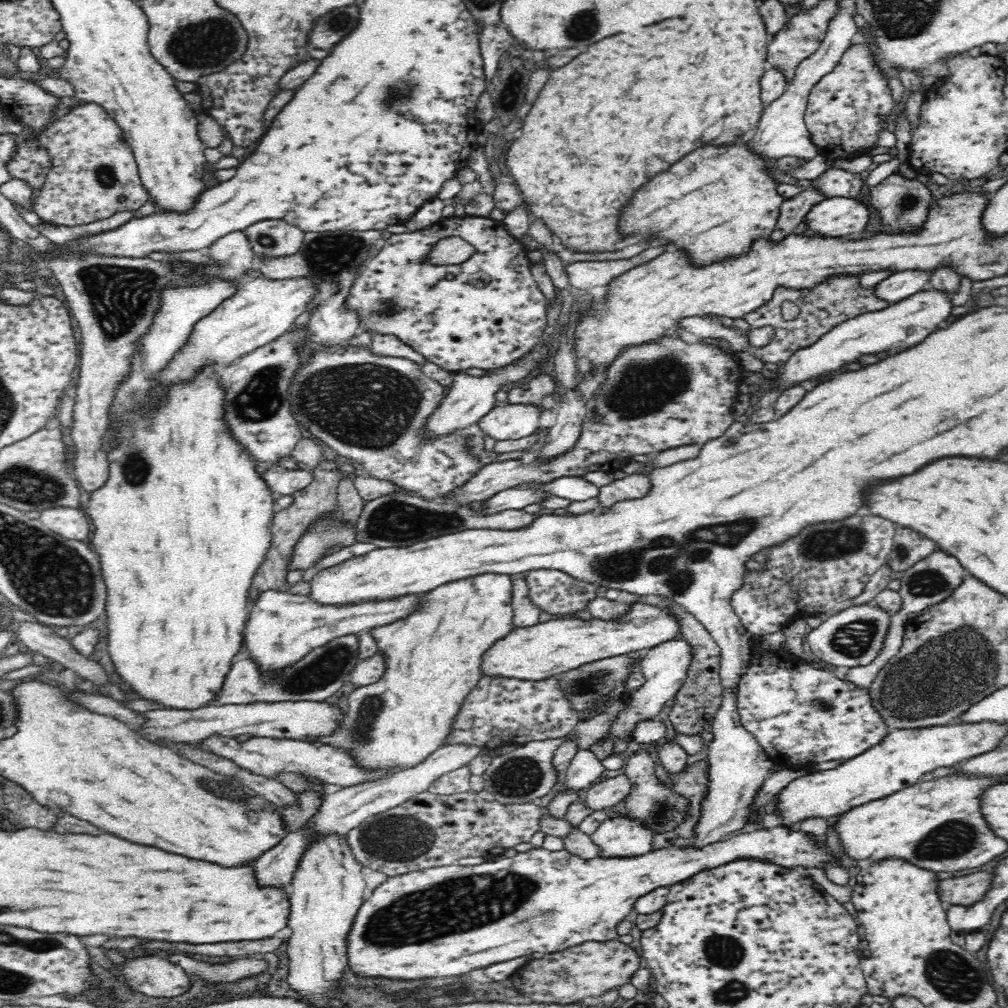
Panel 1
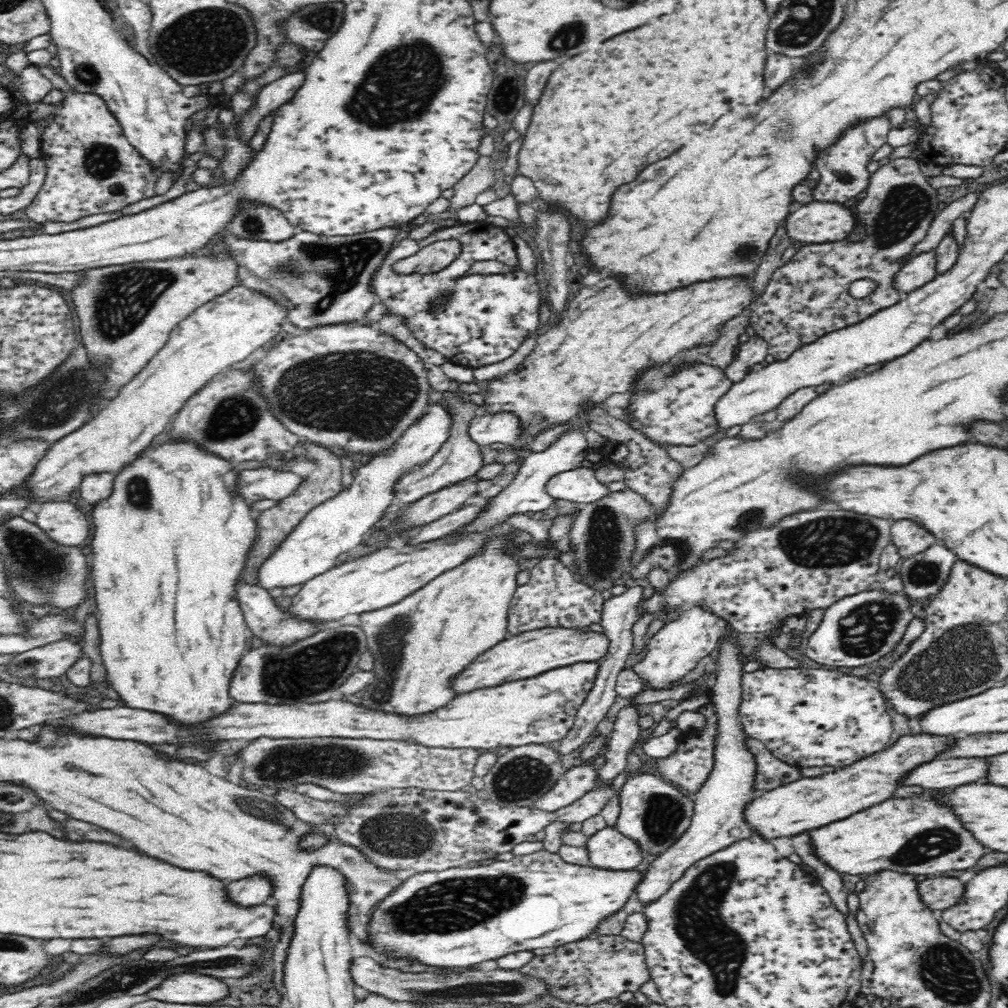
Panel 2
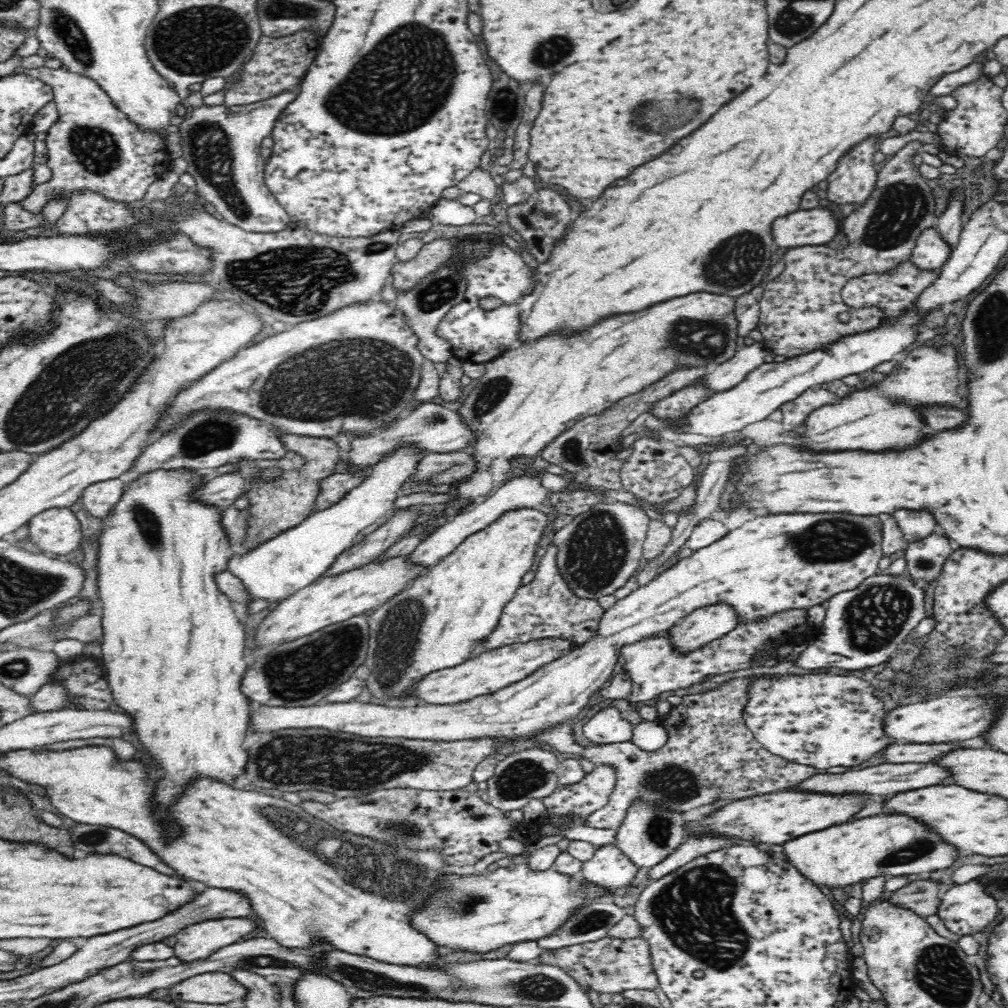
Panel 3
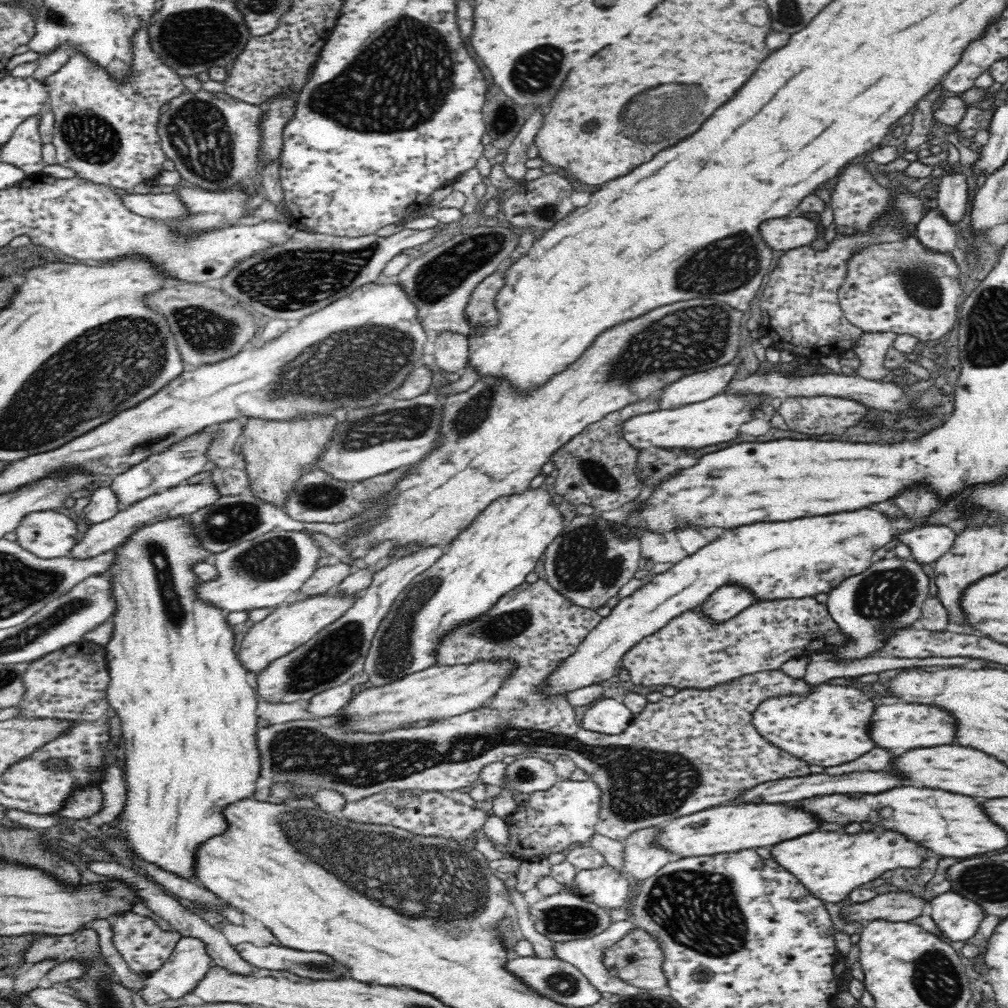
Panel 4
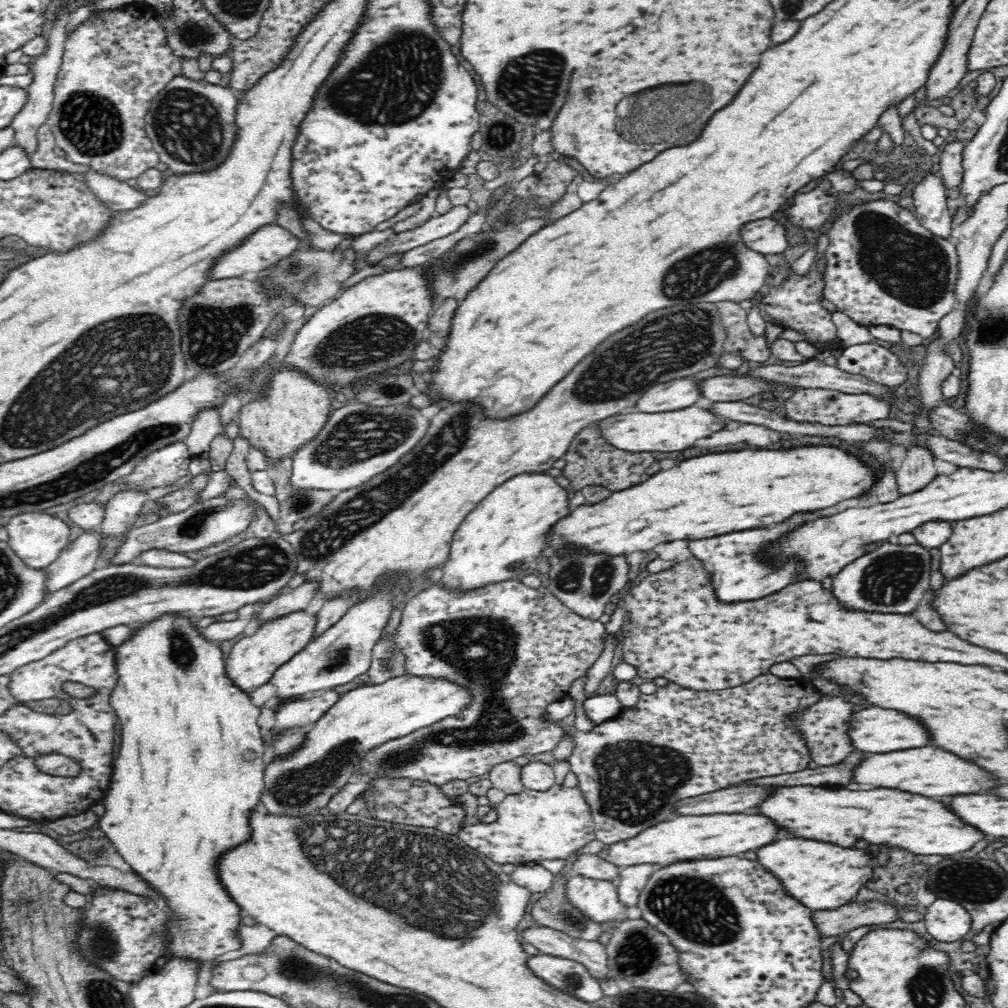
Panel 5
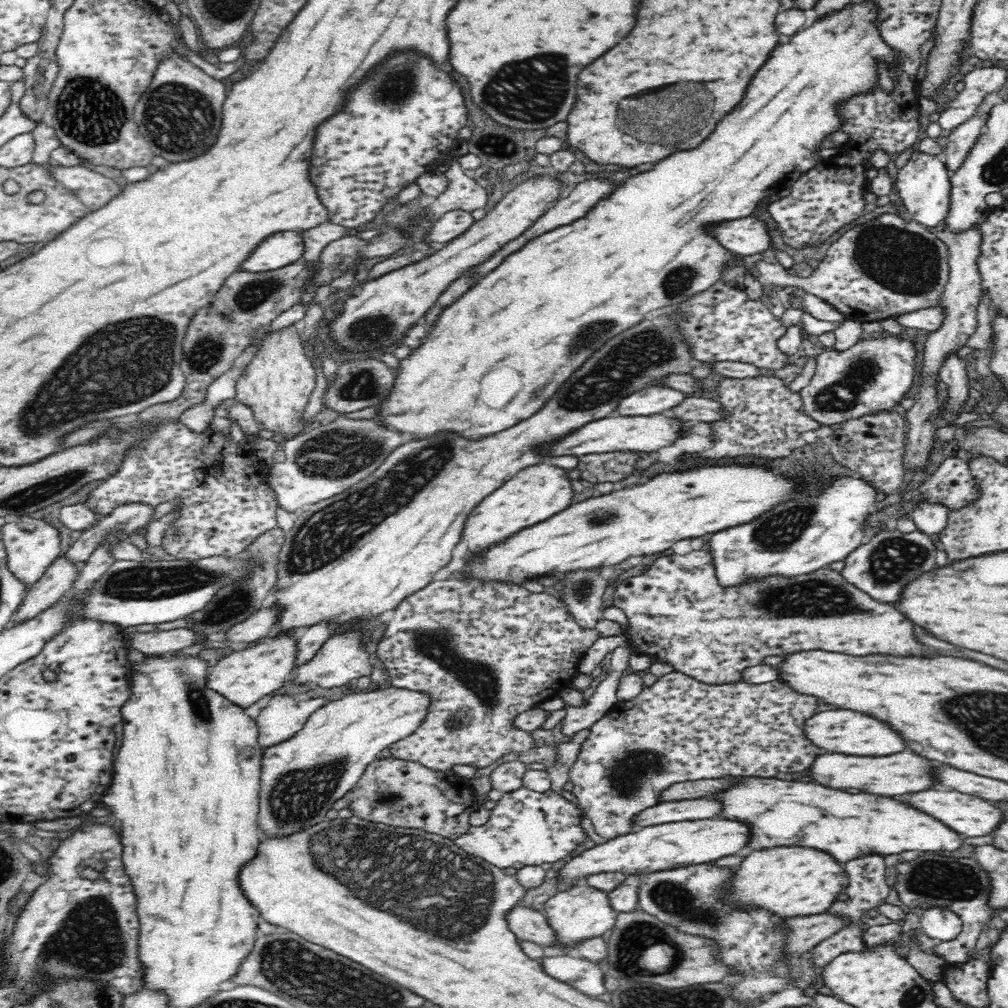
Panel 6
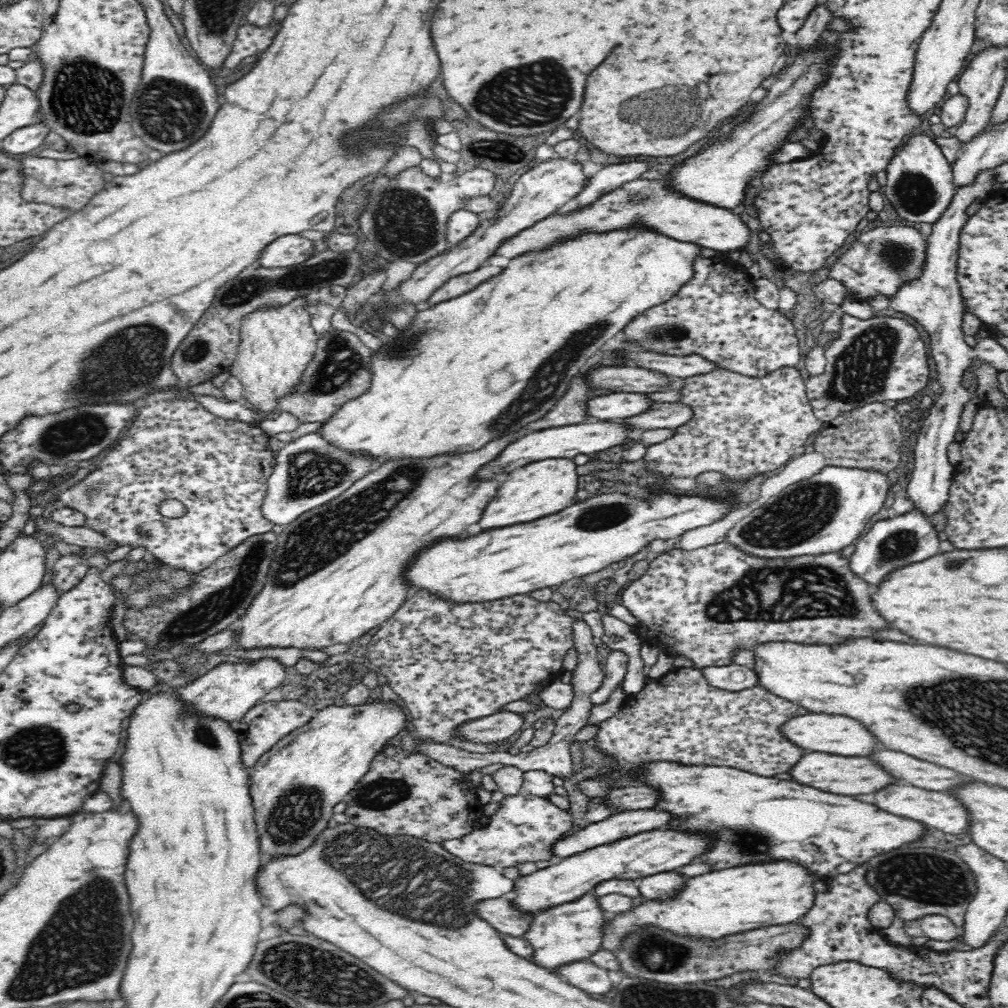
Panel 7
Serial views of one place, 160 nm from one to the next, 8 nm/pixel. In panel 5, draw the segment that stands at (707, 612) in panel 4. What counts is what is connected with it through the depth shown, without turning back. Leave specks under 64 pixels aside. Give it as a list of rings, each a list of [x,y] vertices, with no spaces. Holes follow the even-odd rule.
[[[794,516],[786,524],[730,532],[720,536],[687,539],[687,550],[689,555],[712,569],[711,587],[719,603],[729,606],[730,604],[752,602],[752,600],[760,600],[765,596],[770,596],[770,594],[790,585],[790,581],[793,579],[791,576],[798,571],[798,566],[795,563],[787,563],[785,567],[774,571],[774,567],[770,567],[769,563],[758,562],[758,555],[754,555],[754,552],[758,552],[758,549],[766,544],[766,541],[775,539],[780,532],[784,532],[786,528],[796,526],[800,522],[802,522],[802,518]]]

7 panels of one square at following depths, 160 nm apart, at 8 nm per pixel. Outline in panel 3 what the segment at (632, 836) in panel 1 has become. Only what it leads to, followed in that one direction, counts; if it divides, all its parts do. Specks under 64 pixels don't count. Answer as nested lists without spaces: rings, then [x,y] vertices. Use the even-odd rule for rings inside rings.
[[[616,842],[612,844],[606,844],[606,846],[600,846],[594,850],[594,856],[590,860],[583,862],[584,880],[588,880],[592,883],[604,885],[604,887],[610,887],[614,894],[618,889],[624,890],[628,884],[635,878],[639,868],[626,854],[619,848]]]

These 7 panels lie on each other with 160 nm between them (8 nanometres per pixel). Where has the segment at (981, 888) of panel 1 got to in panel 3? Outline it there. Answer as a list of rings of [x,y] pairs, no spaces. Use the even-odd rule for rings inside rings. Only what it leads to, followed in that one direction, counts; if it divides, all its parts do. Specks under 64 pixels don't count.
[[[916,880],[889,894],[891,901],[910,908],[918,915],[936,915],[942,905],[946,883],[938,880]]]

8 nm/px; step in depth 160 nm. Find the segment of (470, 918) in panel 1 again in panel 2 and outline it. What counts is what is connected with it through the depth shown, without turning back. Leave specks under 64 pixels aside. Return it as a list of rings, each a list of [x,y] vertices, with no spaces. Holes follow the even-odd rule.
[[[545,849],[516,856],[508,862],[490,859],[486,866],[480,862],[478,866],[422,872],[406,878],[373,906],[365,928],[366,943],[368,950],[380,958],[412,960],[446,970],[470,969],[514,952],[558,948],[596,934],[601,923],[623,910],[646,874],[647,870],[636,868],[613,870],[572,864],[565,862],[558,851]]]

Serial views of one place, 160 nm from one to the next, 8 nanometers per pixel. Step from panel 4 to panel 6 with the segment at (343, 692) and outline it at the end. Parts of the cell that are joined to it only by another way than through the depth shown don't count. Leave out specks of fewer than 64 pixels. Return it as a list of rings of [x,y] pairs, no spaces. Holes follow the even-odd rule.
[[[292,695],[273,696],[255,718],[260,733],[258,744],[268,748],[292,738],[328,702],[326,698],[296,700]]]

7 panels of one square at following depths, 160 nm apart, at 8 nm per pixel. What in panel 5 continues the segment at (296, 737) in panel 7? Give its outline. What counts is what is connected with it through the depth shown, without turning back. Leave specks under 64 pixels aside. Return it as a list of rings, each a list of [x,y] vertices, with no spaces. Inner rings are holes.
[[[408,673],[382,684],[366,684],[352,689],[315,723],[302,748],[288,758],[266,766],[261,802],[271,813],[300,816],[318,812],[327,806],[330,797],[341,786],[352,781],[353,766],[366,751],[448,716],[456,716],[473,702],[472,687],[445,676]]]

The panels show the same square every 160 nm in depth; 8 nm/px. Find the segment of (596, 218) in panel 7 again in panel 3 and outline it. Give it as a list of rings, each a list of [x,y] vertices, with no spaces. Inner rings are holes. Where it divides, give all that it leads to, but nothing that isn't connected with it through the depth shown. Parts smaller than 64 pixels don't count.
[[[819,204],[816,208],[791,212],[774,224],[773,238],[777,246],[788,249],[802,245],[824,245],[840,232],[836,214]]]

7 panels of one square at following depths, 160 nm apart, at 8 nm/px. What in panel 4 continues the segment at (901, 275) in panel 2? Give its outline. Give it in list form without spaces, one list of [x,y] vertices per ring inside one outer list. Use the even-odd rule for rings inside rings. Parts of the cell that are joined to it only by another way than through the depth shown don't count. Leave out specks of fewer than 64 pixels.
[[[928,210],[918,222],[917,241],[935,255],[951,254],[956,249],[956,229],[937,210]]]

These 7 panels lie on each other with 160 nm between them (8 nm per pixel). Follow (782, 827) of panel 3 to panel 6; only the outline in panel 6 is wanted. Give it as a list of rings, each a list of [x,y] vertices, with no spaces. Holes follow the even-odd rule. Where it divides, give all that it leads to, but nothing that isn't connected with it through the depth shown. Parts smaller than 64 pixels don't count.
[[[722,816],[714,819],[683,820],[645,826],[630,834],[608,840],[606,844],[598,844],[594,848],[590,848],[572,858],[566,863],[565,870],[559,874],[559,879],[563,882],[563,887],[565,887],[576,882],[583,882],[583,878],[586,878],[588,874],[596,874],[596,872],[622,872],[626,875],[636,874],[645,876],[648,873],[660,872],[663,869],[712,863],[716,860],[740,853],[743,849],[748,849],[751,844],[750,840],[753,840],[752,832],[750,823],[738,822],[738,820],[730,820]]]

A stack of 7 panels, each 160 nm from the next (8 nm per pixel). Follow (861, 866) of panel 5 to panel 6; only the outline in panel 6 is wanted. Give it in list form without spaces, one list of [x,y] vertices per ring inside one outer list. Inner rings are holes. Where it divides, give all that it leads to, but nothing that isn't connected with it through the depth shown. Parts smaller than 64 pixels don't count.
[[[774,846],[774,848],[754,849],[749,856],[746,856],[744,863],[737,869],[737,875],[729,892],[736,896],[730,898],[731,901],[736,900],[742,905],[758,905],[778,915],[792,918],[829,912],[838,902],[838,896],[844,894],[849,886],[850,876],[844,864],[838,862],[830,852],[810,846]]]

